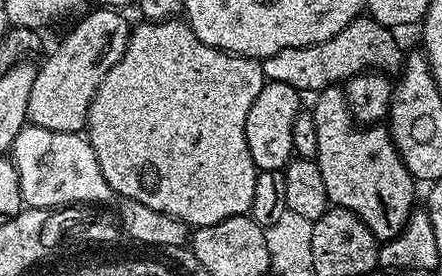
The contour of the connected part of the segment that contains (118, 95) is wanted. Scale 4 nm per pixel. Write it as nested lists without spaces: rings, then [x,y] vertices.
[[[187,20],[144,21],[137,29],[135,26],[129,32],[128,46],[122,59],[118,59],[118,63],[110,67],[110,71],[102,79],[88,108],[86,136],[98,159],[98,167],[106,183],[110,183],[113,194],[117,198],[129,197],[131,201],[137,201],[146,207],[154,207],[154,211],[177,217],[189,227],[217,225],[222,223],[222,219],[245,216],[254,203],[254,183],[258,172],[254,159],[250,159],[250,147],[246,147],[246,111],[250,111],[254,99],[258,99],[258,91],[262,91],[265,80],[264,66],[257,58],[239,57],[236,53],[224,53],[220,49],[202,43],[194,35]]]

